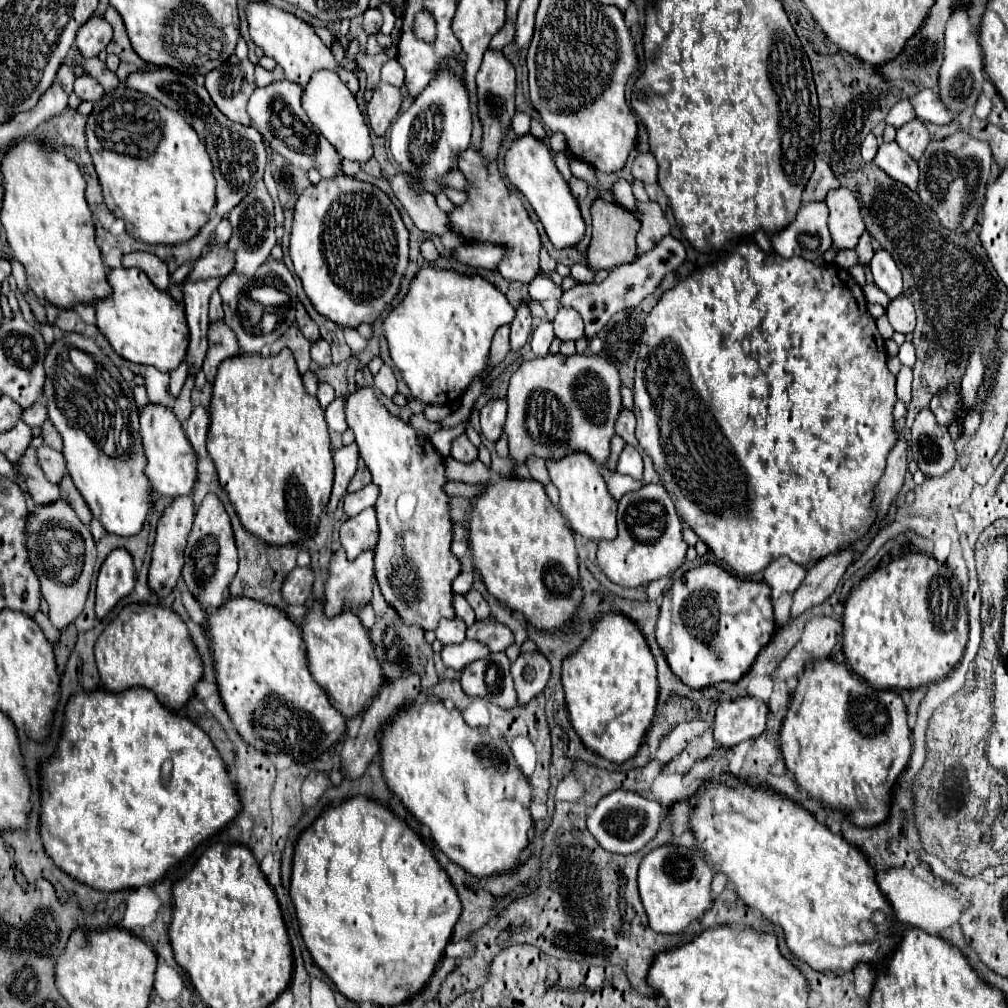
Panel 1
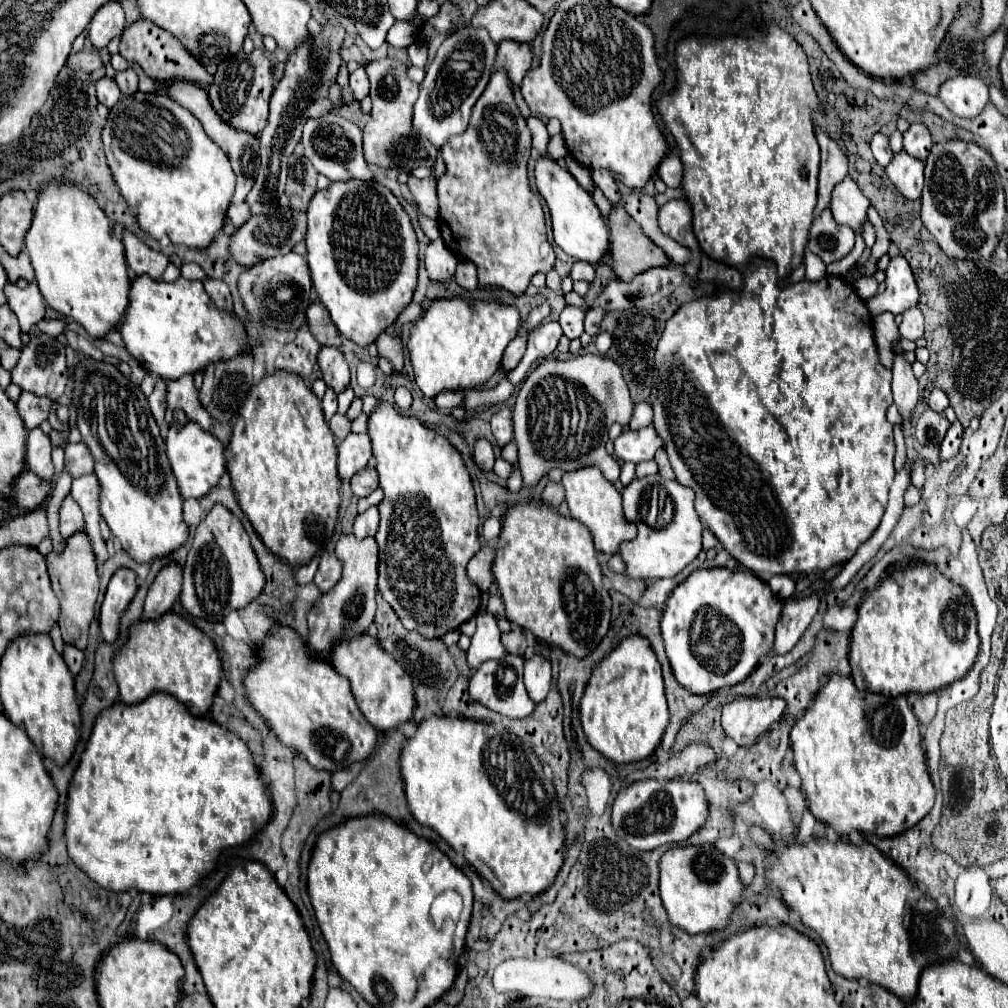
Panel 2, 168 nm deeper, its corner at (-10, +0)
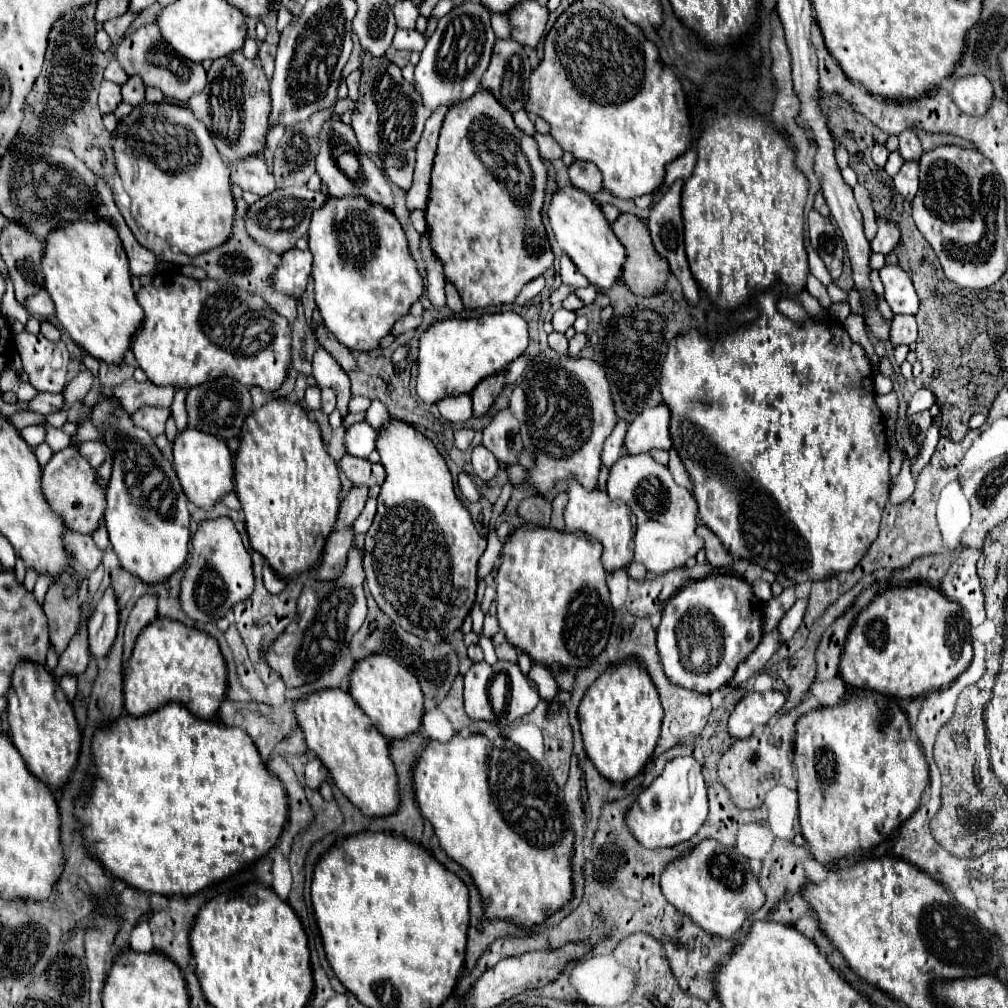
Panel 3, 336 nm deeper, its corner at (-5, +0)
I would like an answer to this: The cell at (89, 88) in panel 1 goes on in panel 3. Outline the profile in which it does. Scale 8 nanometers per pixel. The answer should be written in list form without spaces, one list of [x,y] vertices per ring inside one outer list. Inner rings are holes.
[[[102,81],[102,85],[100,85],[100,95],[98,95],[100,113],[112,113],[120,101],[122,101],[120,85],[116,85],[116,83],[112,83],[112,81]]]

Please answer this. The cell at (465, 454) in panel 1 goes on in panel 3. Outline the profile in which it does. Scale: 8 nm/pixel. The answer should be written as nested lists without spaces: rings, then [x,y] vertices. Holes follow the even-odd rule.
[[[478,445],[472,451],[472,467],[482,481],[490,481],[498,471],[498,461],[488,449],[484,449],[484,445]]]

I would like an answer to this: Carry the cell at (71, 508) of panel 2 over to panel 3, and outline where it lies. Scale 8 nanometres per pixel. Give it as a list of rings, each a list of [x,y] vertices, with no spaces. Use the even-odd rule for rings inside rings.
[[[66,529],[62,537],[64,537],[64,545],[68,553],[72,555],[72,563],[78,569],[92,573],[102,563],[104,551],[94,545],[92,535],[82,535],[82,533]]]

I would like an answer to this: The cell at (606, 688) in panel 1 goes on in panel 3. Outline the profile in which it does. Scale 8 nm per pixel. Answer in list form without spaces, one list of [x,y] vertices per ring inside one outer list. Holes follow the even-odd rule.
[[[622,661],[600,675],[584,693],[578,719],[586,755],[596,769],[614,783],[632,779],[652,757],[662,725],[662,705],[652,679],[636,661]]]

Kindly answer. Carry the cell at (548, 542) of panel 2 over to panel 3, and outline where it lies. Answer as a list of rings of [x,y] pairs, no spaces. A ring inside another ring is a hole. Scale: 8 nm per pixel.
[[[522,525],[508,535],[496,571],[498,625],[504,637],[542,665],[586,667],[596,659],[614,617],[600,555],[600,541],[586,533]]]

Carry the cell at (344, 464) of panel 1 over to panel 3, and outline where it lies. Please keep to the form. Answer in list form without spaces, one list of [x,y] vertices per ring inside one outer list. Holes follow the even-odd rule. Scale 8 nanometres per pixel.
[[[354,423],[344,435],[344,449],[346,455],[368,459],[368,455],[376,449],[376,431],[366,423]]]

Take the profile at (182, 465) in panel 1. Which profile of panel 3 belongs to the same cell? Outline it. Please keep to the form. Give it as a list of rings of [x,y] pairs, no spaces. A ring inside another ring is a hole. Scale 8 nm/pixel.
[[[184,429],[172,443],[172,457],[174,457],[174,471],[180,479],[184,495],[190,503],[200,509],[210,509],[216,501],[220,501],[228,491],[234,489],[232,483],[232,455],[226,443],[210,433],[198,429]]]

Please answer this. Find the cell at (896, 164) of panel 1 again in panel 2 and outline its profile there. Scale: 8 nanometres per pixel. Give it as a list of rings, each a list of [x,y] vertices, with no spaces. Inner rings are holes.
[[[901,151],[885,167],[885,173],[903,197],[919,199],[923,189],[923,167],[923,161],[917,161],[915,157],[909,157],[905,151]]]

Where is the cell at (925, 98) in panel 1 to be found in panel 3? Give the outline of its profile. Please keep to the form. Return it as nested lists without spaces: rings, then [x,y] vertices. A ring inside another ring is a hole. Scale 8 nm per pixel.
[[[984,75],[962,77],[954,81],[950,95],[962,113],[982,115],[992,99],[992,85]]]

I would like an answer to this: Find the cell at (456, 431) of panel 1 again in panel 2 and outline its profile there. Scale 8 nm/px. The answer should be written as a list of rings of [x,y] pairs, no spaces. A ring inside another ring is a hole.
[[[547,321],[543,325],[539,325],[537,329],[533,329],[529,333],[529,341],[527,341],[527,353],[521,359],[521,363],[507,375],[507,379],[513,385],[519,385],[523,381],[523,377],[527,375],[527,369],[531,367],[531,363],[535,359],[543,359],[547,355],[551,355],[557,347],[557,341],[561,337],[561,327],[557,321]]]

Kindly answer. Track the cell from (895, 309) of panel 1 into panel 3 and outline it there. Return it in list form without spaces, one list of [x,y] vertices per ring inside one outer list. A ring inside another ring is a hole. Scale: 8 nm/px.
[[[894,315],[892,319],[892,333],[890,333],[890,341],[892,345],[910,345],[916,341],[916,319],[912,315]]]

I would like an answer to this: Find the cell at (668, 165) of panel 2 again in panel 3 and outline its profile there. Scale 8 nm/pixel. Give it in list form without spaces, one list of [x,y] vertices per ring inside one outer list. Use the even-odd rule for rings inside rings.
[[[690,147],[688,153],[680,155],[676,161],[672,161],[666,167],[666,177],[664,177],[664,185],[672,185],[676,179],[688,179],[692,175],[692,169],[696,165],[696,151]]]

